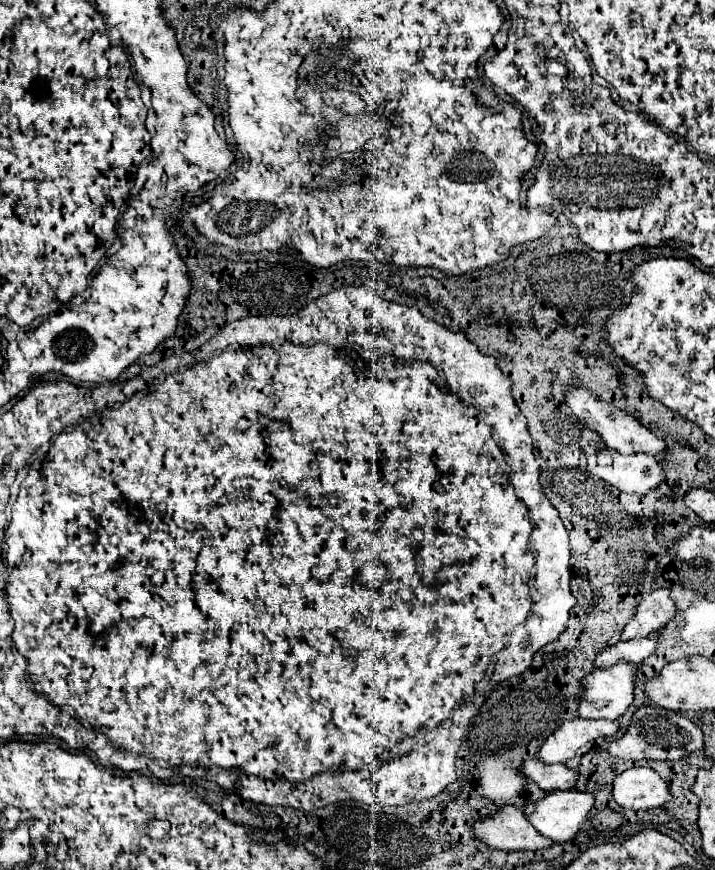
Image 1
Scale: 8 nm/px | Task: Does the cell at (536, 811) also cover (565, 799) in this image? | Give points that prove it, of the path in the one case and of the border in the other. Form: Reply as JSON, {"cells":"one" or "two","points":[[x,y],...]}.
{"cells":"one","points":[[550,807]]}

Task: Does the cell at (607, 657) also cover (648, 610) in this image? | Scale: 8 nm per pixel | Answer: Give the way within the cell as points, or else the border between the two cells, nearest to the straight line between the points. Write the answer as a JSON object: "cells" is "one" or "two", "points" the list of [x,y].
{"cells":"two","points":[[621,641],[629,641],[635,638],[645,637],[649,634],[652,634],[653,632],[658,633]]}

